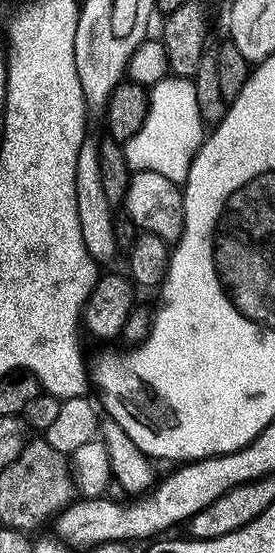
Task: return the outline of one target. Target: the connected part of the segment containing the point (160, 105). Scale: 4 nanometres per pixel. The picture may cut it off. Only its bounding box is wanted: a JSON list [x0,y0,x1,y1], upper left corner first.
[125,75,204,185]

